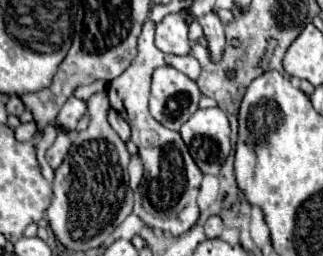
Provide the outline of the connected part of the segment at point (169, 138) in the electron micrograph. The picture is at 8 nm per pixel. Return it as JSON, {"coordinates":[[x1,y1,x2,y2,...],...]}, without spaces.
{"coordinates":[[152,20,144,22,142,34,138,38,138,56,128,70,124,70,118,78,114,78,108,84,108,96,110,96,112,108,116,108,118,112,120,112,120,98,122,98,124,112,120,112,120,114,124,114,126,122,132,128,132,142,136,144,138,154,144,162,144,177,148,181,148,202,152,202,152,206,148,202,143,203,144,193,136,193,132,212,150,228,160,228,177,237,188,232,200,216,198,204,190,204,190,202,196,202,204,174,192,160,188,146,184,146,180,134,164,128,160,122,156,122,150,116,150,112,148,112,150,82,152,82,152,72,158,66,166,66,170,62,182,62,182,72,188,78,196,80,200,74,200,64,192,56,168,56,168,54,160,52,154,46,154,28,156,28,156,24]]}

